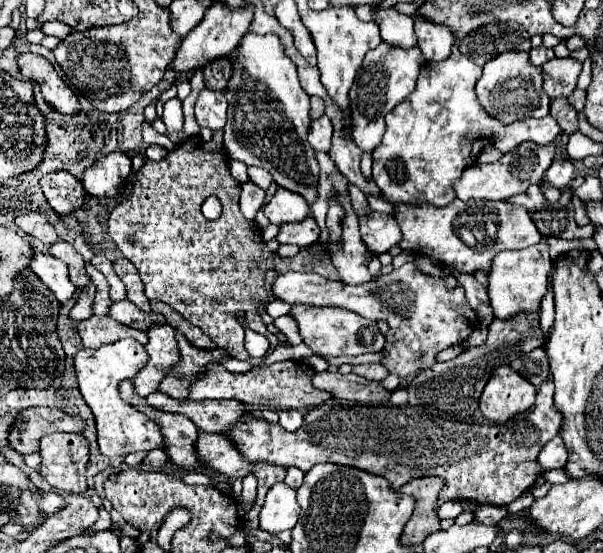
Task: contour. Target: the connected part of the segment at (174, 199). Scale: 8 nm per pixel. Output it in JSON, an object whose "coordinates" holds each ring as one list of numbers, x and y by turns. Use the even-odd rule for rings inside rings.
{"coordinates":[[215,132,211,142,203,142,201,138,195,138,195,146,193,146,193,140,185,140,185,144,169,152,161,162,149,160,139,172,131,174,131,194,127,194,125,200,117,208,113,208,109,216,109,234,113,242,117,244,117,248,123,252,123,256,131,260,135,268,139,270,139,276,145,284,145,294,149,300,161,300,169,304,175,312,185,316,185,320,189,320,193,326,199,326,205,334,209,334,213,342,225,352,229,352,233,358,251,360,251,356,247,354,243,346,245,330,235,320,235,314,239,310,245,312,247,326,253,332,267,336,267,340,271,342,269,352,273,352,275,346,279,344,279,340,267,332,267,324,263,322,259,314,259,308,267,308,267,304,277,298,273,296,271,290,269,292,265,290,267,270,275,270,277,274,289,272,289,270,295,270,295,272,317,270,317,274,329,280,341,280,341,276,337,276,337,270,333,268,331,258,325,256,325,252,321,252,317,244,299,250,299,254,291,260,281,258,275,252,271,252,267,244,261,240,261,232,257,224,245,220,245,216,241,214,239,194,241,194,241,186,229,174,229,168,227,168,223,132],[211,194,217,196,223,204,223,214,215,222,205,220,201,214,201,204]]}

